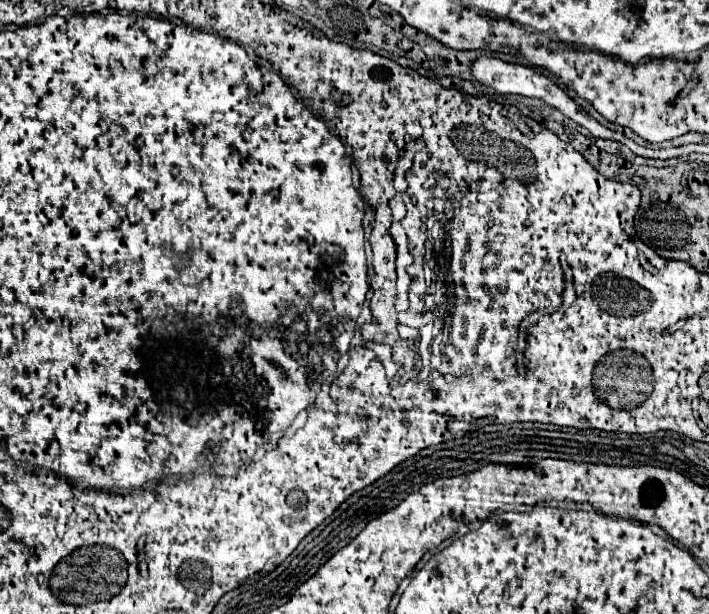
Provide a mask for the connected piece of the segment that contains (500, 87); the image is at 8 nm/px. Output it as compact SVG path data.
M479 58L477 62L471 64L471 72L473 72L473 76L475 76L475 80L477 80L479 84L491 86L493 90L497 90L497 92L501 92L501 94L519 94L519 96L529 96L529 98L539 98L539 100L543 100L545 104L549 104L549 106L561 110L567 118L571 118L571 120L575 120L577 124L581 124L583 128L587 128L595 138L617 140L617 142L629 146L637 156L645 156L645 158L661 158L661 160L665 160L665 158L675 158L675 148L653 150L653 148L647 148L647 146L639 146L639 144L635 144L635 142L629 140L625 134L619 134L619 132L613 132L613 130L605 128L605 126L599 124L595 118L591 118L585 110L581 110L581 108L575 104L575 100L573 100L571 96L567 96L567 94L565 94L555 82L551 82L547 76L535 72L533 68L527 68L527 66L521 66L521 64L509 64L509 62L503 62L503 60L499 60L499 58Z

